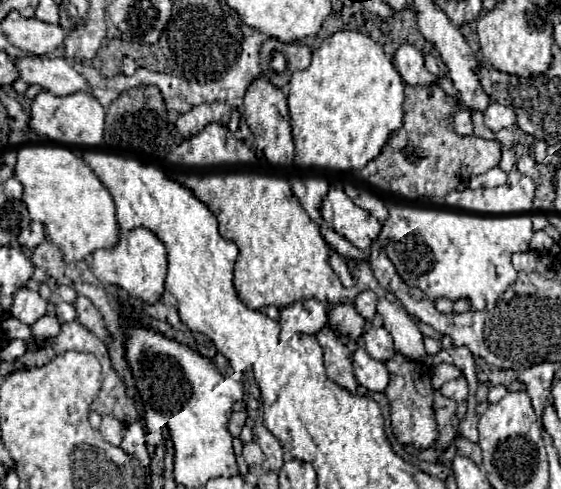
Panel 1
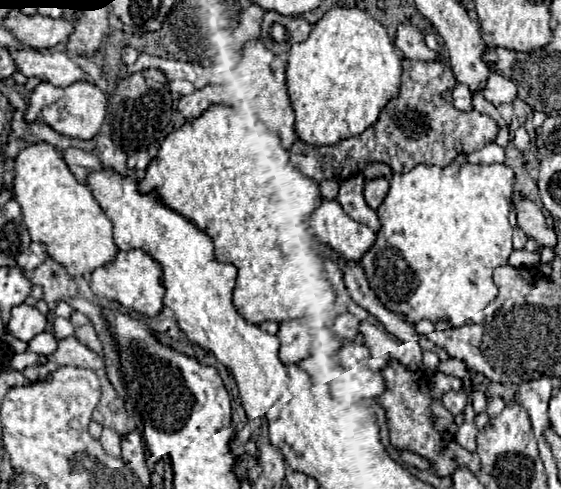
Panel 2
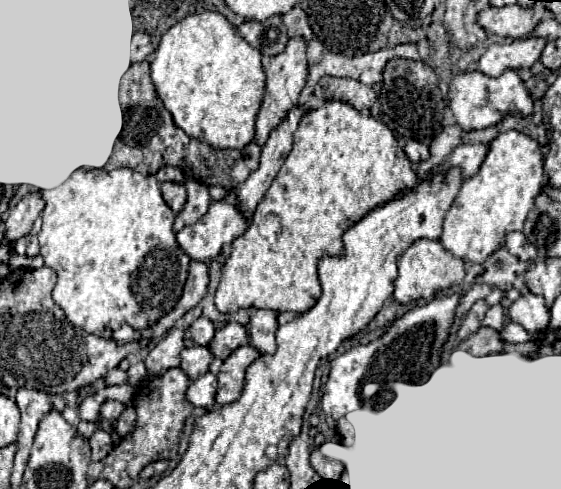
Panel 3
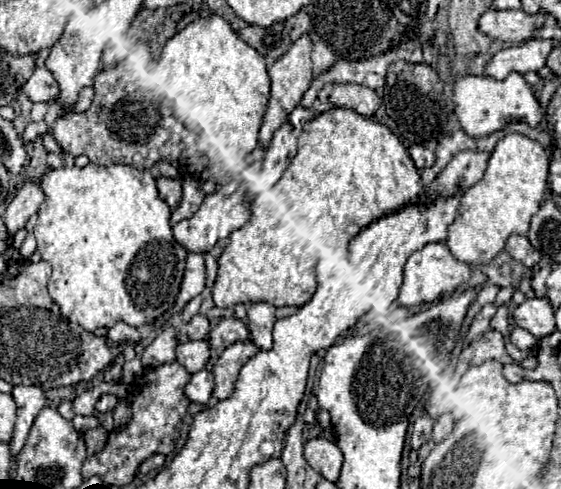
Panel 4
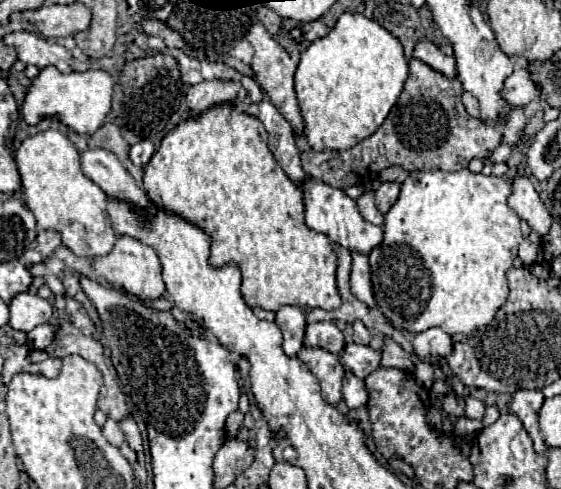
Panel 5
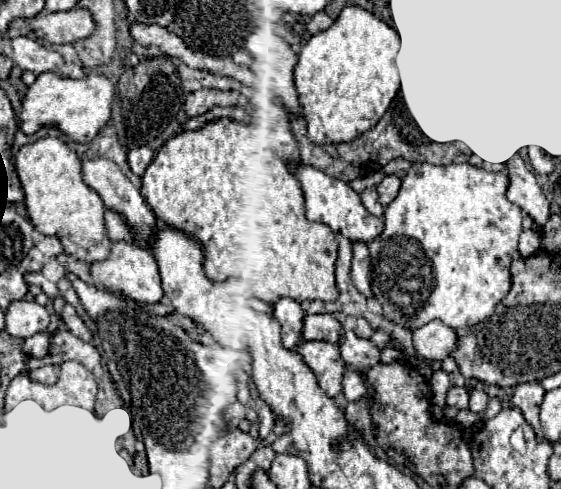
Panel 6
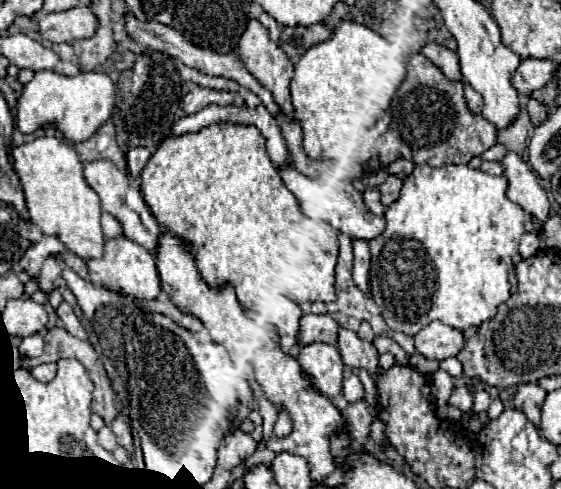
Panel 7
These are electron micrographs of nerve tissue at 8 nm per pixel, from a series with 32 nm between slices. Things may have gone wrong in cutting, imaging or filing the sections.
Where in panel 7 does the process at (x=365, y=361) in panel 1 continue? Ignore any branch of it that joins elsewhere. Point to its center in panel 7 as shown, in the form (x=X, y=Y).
(x=353, y=391)

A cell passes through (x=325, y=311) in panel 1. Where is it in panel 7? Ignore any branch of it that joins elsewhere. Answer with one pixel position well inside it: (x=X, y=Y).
(x=284, y=314)

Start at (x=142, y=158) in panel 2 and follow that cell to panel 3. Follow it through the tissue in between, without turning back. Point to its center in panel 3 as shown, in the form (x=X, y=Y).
(x=416, y=152)

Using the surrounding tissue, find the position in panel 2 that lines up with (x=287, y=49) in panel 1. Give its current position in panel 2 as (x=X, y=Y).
(x=286, y=22)

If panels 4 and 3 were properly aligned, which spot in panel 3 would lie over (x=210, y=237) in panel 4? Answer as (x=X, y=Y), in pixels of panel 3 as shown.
(x=214, y=242)

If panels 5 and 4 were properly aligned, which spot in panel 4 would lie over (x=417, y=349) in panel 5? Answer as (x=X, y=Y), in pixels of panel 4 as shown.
(x=139, y=344)

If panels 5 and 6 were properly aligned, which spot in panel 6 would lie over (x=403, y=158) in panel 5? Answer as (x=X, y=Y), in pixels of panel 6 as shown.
(x=404, y=151)

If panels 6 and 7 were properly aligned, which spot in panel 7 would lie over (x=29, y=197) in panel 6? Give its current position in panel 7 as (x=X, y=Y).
(x=27, y=196)

